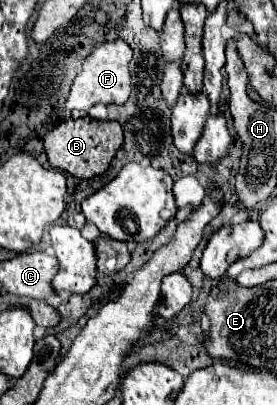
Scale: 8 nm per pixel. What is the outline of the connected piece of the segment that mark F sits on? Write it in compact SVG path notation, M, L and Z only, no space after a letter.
M123 39L95 47L93 53L89 57L85 57L81 73L75 77L75 81L71 85L65 107L69 111L87 111L95 103L123 105L131 93L131 75L129 75L131 57L133 57L133 51Z

